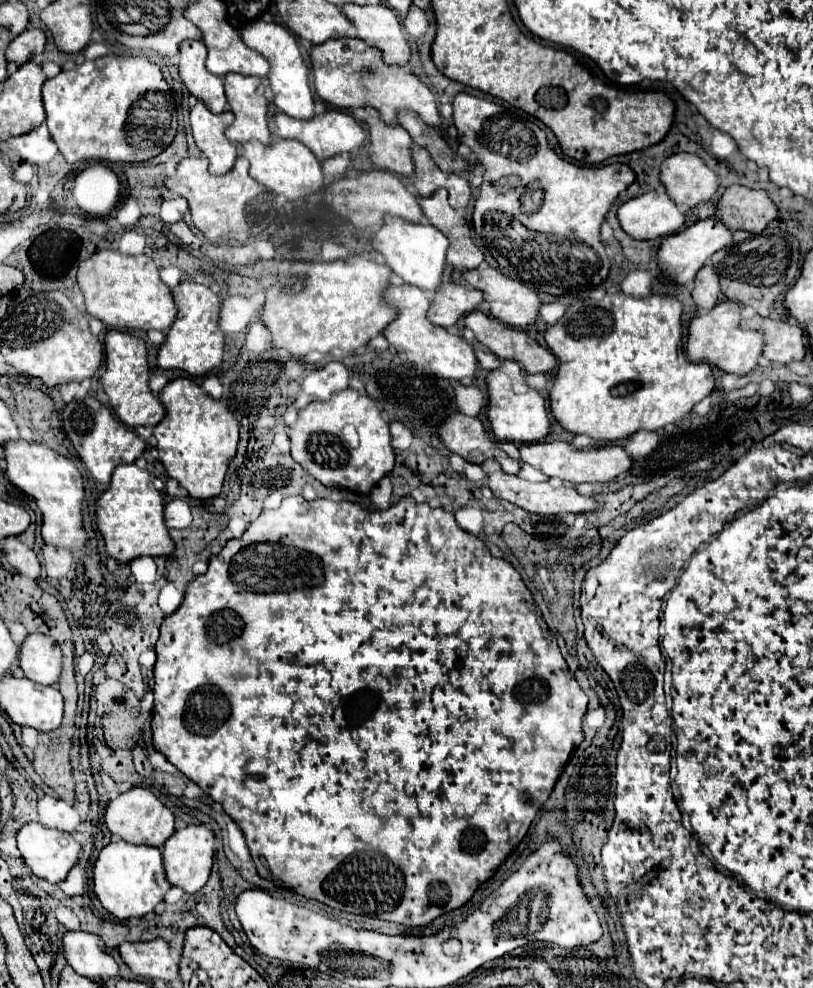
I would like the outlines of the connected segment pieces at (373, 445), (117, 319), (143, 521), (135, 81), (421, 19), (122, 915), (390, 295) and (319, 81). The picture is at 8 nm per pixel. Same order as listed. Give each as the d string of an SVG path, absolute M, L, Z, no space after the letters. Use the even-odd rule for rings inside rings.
M346 388L338 394L332 394L330 402L310 402L302 412L298 412L296 424L288 430L292 442L292 458L306 470L312 470L312 476L324 486L342 486L360 496L366 496L380 478L390 474L394 468L394 450L390 446L388 422L382 420L378 406L370 396L362 396L354 388Z
M100 250L80 262L78 286L84 294L86 310L108 328L126 330L162 330L166 332L174 318L176 306L170 288L160 280L158 266L148 256L122 256L114 250Z
M120 464L112 474L110 488L96 500L96 528L104 538L106 552L120 564L140 556L168 556L174 542L164 524L164 498L152 484L152 476L136 464Z
M104 56L84 60L72 70L44 82L42 88L46 124L66 162L106 160L106 162L142 162L158 156L176 136L178 120L170 88L156 64L136 56Z
M410 6L408 16L404 18L404 30L406 30L406 34L412 36L412 38L422 36L422 34L428 30L426 12L420 10L420 8L416 8L416 6Z
M124 840L110 842L98 854L94 864L94 894L112 916L118 920L142 918L154 912L156 904L162 902L170 884L164 874L162 852L154 846L134 846Z
M410 284L402 286L388 286L384 292L384 300L398 310L396 318L390 322L388 328L384 328L386 340L400 352L404 354L412 364L422 366L426 370L432 370L440 378L450 378L450 380L462 380L462 378L474 378L476 372L476 356L472 346L462 340L458 334L448 332L446 328L440 328L432 322L428 322L426 312L430 306L428 296Z
M336 38L320 44L320 54L310 54L310 64L316 94L328 104L338 108L372 106L386 124L396 124L396 112L400 108L414 110L430 126L440 126L442 122L434 94L406 66L384 64L380 50L358 38Z

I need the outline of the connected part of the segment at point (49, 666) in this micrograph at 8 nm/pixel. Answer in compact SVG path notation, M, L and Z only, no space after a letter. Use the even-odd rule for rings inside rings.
M28 634L20 648L20 668L32 682L58 686L62 668L60 646L52 636Z

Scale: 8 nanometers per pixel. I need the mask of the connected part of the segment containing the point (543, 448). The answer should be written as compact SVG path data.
M540 442L530 446L520 446L520 460L542 470L546 476L558 476L564 482L608 482L632 466L630 456L618 444L606 444L600 448L572 450L568 442Z

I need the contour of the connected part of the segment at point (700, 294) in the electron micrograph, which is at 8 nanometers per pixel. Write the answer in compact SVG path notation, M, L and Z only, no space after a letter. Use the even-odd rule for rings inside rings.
M702 266L696 274L694 280L694 290L692 290L692 300L700 310L710 310L716 306L720 294L720 280L714 272L712 266Z

